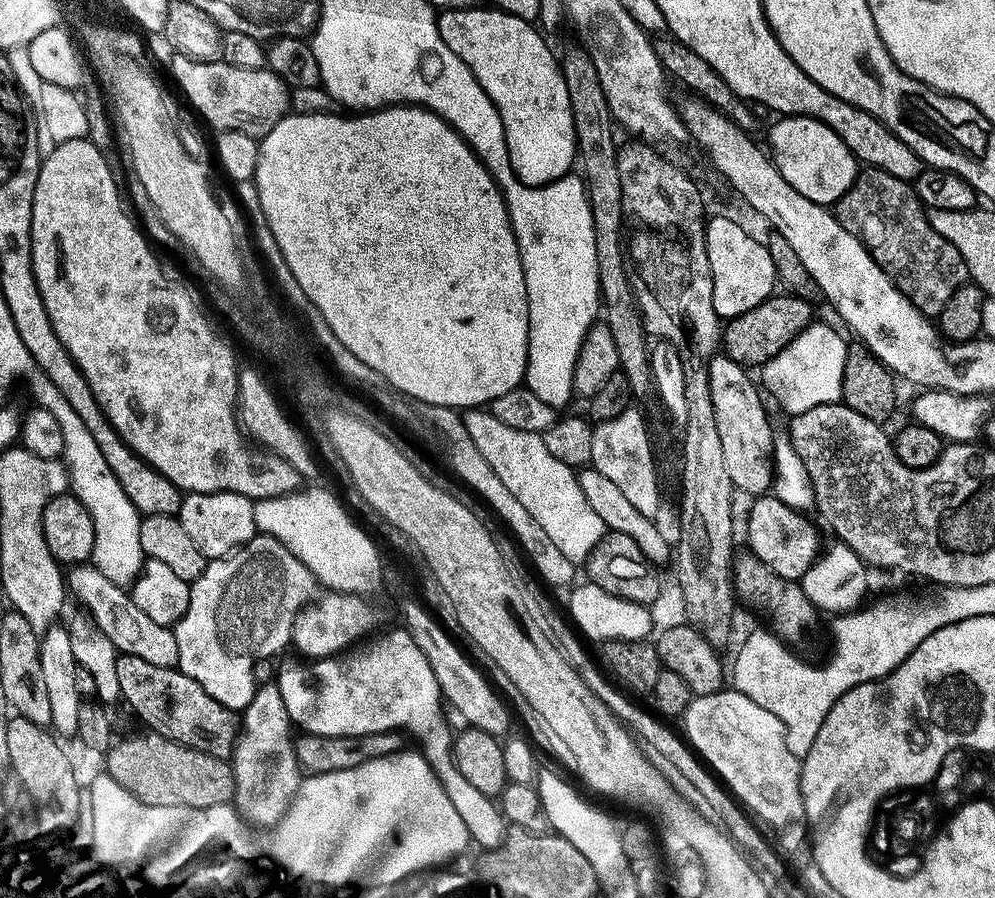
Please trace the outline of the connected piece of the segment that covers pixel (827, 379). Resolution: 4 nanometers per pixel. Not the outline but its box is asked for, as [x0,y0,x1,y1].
[763,322,849,417]

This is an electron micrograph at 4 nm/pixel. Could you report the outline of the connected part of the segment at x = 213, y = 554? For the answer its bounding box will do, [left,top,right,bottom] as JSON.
[178,492,258,562]

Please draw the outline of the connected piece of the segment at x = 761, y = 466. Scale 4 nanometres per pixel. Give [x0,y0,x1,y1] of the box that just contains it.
[708,354,774,498]

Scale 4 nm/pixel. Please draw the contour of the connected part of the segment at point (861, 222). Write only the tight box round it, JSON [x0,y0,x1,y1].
[834,168,969,318]

